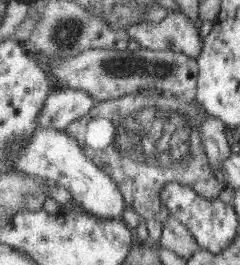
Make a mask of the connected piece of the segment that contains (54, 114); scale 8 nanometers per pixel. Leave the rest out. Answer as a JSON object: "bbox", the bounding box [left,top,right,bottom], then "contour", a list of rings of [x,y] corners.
{"bbox":[39,88,95,129],"contour":[[[66,88],[47,97],[43,116],[39,117],[39,129],[65,129],[75,119],[86,115],[95,100],[84,90]]]}

